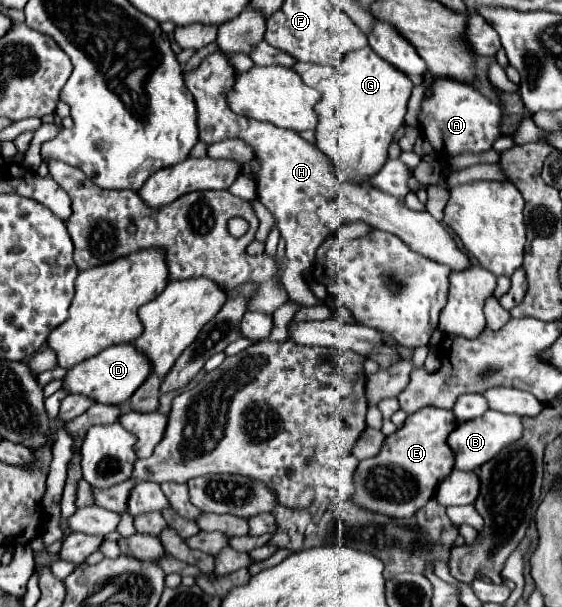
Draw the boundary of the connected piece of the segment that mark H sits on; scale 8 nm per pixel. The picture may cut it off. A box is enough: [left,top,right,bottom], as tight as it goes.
[184,52,468,306]

